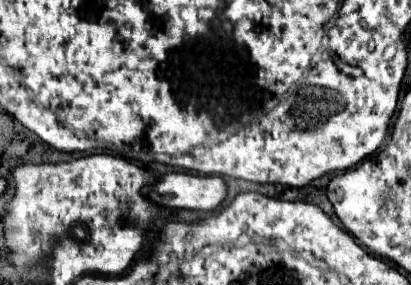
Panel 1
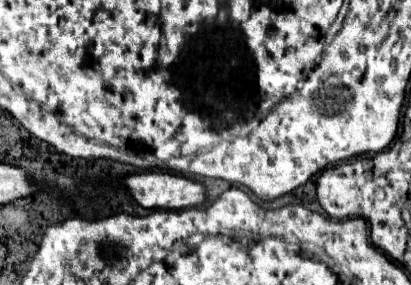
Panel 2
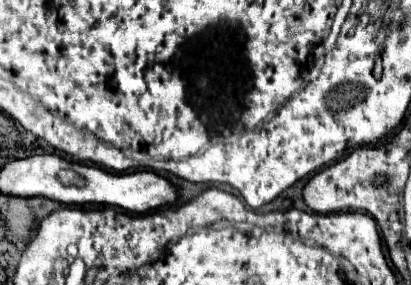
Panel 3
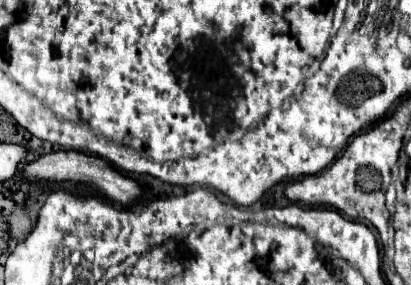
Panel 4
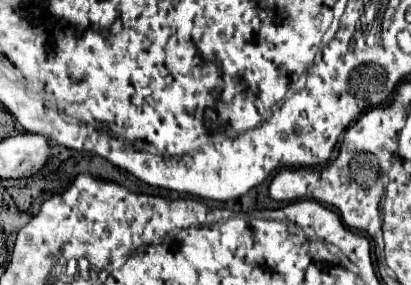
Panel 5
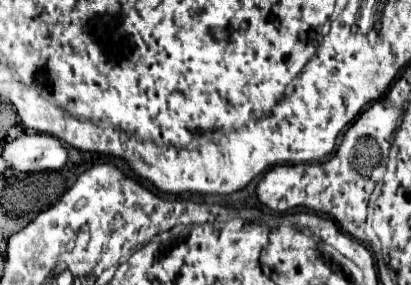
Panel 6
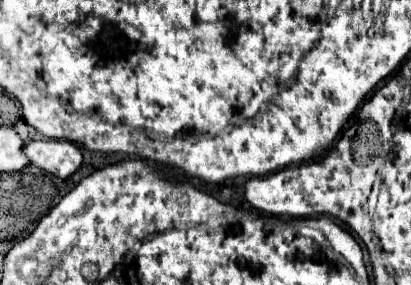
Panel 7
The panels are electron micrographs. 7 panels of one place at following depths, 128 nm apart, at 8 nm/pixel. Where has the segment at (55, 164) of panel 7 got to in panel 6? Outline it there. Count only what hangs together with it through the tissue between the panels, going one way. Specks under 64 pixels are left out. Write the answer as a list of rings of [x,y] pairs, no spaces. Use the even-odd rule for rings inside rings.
[[[24,134],[4,144],[2,158],[14,172],[42,172],[60,170],[68,154],[58,138],[48,134]]]

